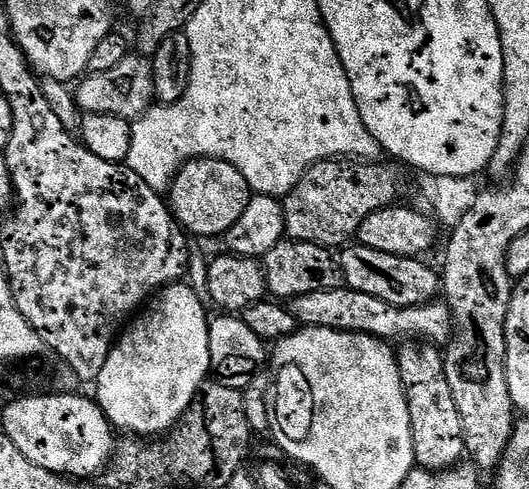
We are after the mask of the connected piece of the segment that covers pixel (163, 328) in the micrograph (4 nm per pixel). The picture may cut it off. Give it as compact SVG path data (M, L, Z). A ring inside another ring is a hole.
M170 283L163 288L158 289L156 295L150 297L148 304L129 322L128 328L117 338L116 344L108 355L106 364L100 373L96 388L96 400L100 408L102 408L103 415L106 416L111 426L115 430L124 429L127 434L148 435L146 433L156 433L152 435L162 435L167 431L173 430L179 424L178 421L185 413L186 408L189 410L194 404L194 396L198 394L202 384L211 376L210 372L210 321L206 317L206 309L202 306L202 301L198 298L198 293L190 285L185 283Z

